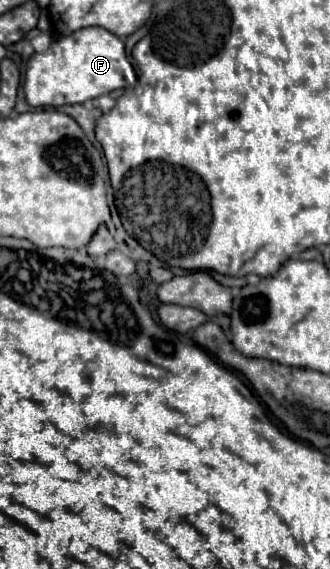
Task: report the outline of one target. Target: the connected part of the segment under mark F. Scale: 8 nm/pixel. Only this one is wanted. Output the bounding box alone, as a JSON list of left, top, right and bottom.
[23,27,136,107]

